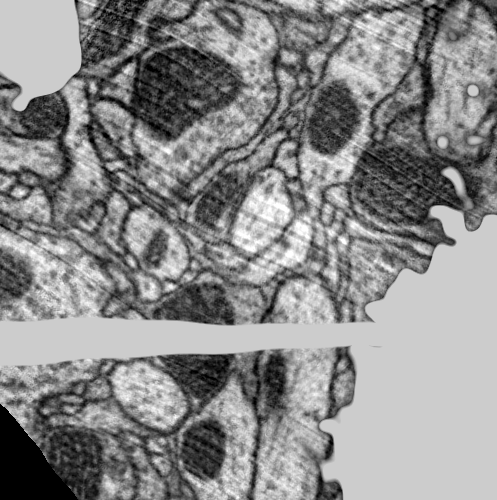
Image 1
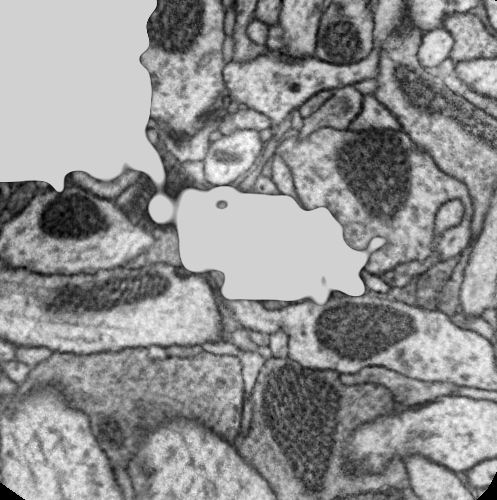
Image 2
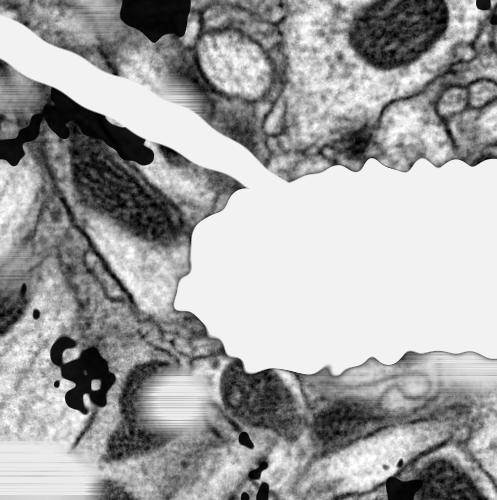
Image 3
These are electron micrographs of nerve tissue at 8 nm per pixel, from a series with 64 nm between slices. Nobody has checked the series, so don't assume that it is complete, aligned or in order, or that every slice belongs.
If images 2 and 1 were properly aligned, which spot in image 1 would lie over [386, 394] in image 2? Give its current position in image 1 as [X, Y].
[407, 110]

